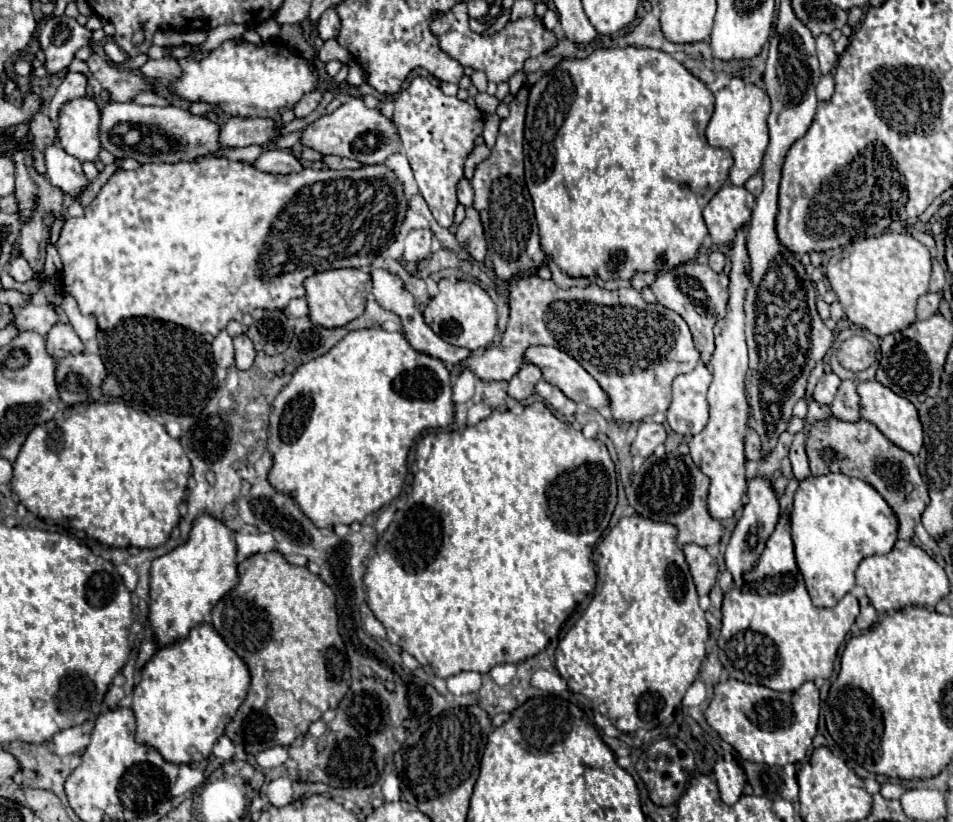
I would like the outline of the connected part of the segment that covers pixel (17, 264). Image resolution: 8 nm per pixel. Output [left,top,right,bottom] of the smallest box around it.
[8,256,34,282]

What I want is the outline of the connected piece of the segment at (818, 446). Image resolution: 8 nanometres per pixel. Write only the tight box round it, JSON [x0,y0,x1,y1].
[806,416,928,540]

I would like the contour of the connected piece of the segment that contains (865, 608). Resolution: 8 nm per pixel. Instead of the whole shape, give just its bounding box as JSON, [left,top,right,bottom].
[856,596,876,630]

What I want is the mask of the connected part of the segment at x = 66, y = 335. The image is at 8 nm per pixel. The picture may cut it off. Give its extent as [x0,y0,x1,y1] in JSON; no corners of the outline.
[48,322,86,360]

